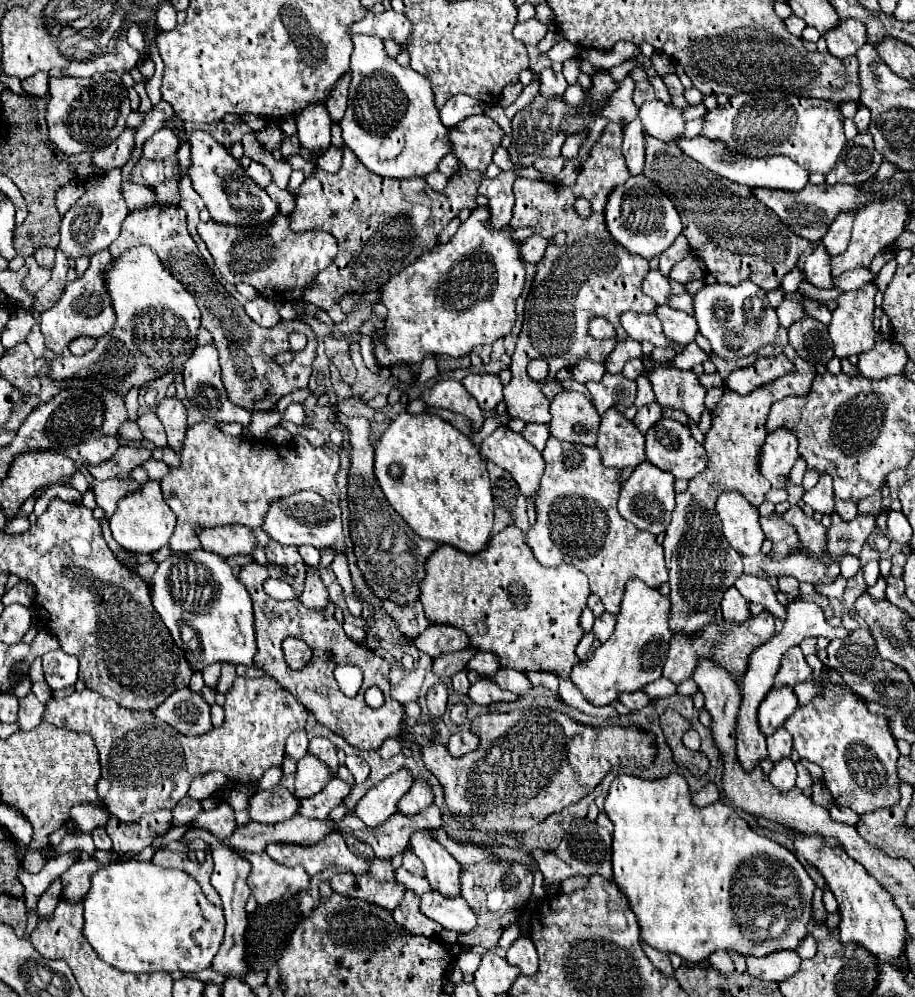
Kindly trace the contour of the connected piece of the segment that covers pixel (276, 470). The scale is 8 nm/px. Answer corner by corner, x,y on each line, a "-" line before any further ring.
199,422
187,428
179,460
179,468
169,468
159,482
167,504
179,516
169,540
171,550
191,552
201,548
199,530
203,528
243,524
261,530
273,502
303,490
317,492
335,506
341,500
337,488
339,454
329,446
311,446
301,434
293,436
291,446
283,446
271,440
229,436
215,424

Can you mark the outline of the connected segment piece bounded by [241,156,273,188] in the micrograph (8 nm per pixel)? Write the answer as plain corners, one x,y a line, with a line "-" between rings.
247,156
241,158
241,164
245,166
247,174
249,174
261,188
267,188
267,186
273,182
273,176
271,176
271,172
269,172
267,166
263,166
263,164
259,164
259,162
247,158

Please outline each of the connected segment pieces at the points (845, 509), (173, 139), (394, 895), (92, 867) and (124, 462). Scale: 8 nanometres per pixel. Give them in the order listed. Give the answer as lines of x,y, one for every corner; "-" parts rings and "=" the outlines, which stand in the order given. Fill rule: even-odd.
835,498
835,512
843,520
855,520
857,518
857,504
853,500
839,500
839,498
=
161,128
159,132
155,132
145,144
143,144
143,156
145,158
157,158
157,160
165,160
167,156
175,154
179,148
179,140
177,136
169,130
169,128
=
363,858
369,870
365,874
341,872
331,878
331,888
343,896
361,898
371,904
379,904
393,910
405,896
403,884
395,880
395,870
391,860
385,858
=
91,858
87,862
77,862
73,864
63,876
61,876
61,882
63,882
63,898
69,898
69,900
81,900
89,888
91,888
91,876
101,870
105,864
101,864
99,860
=
119,446
115,456
103,464
87,466
89,474
95,480
109,480
117,476
127,476
135,466
141,466
145,460
151,458
149,448
133,448
133,446

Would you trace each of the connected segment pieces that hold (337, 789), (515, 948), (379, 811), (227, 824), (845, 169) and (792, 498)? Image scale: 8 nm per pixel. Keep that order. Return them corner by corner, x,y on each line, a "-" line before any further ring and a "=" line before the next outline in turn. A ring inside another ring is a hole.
335,778
327,788
315,796
303,798
299,806
299,814
305,818
315,818
315,820
327,820
329,812
351,792
351,786
345,784
343,780
=
527,934
519,936
511,944
511,948
507,950
507,962
513,964
513,966
517,966
517,968
521,968
521,972
525,976
533,976
537,972
537,968
539,968
537,950
535,950
533,940
=
401,768
395,774
387,776
383,782
375,784
357,804
355,816
367,826
379,826
389,816
397,812
397,802
409,792
413,784
413,774
409,768
=
221,802
217,808
209,810
209,812
201,812
199,814
199,820
193,822
193,826
197,828
203,828
203,830
209,830
213,836
217,836
219,840
225,840
229,838
235,828
237,828
237,822
235,822
235,810
227,804
227,802
=
869,132
857,134
847,148
843,148
843,156
835,162
833,170
827,174
825,184
861,184
871,180
879,170
883,156
873,146
873,138
=
787,478
785,480
785,486
783,486
785,490
787,490
787,494
789,494
789,498
787,498
787,502
789,502
790,506
795,506
803,498
803,486
795,486
795,484
791,484
791,480

